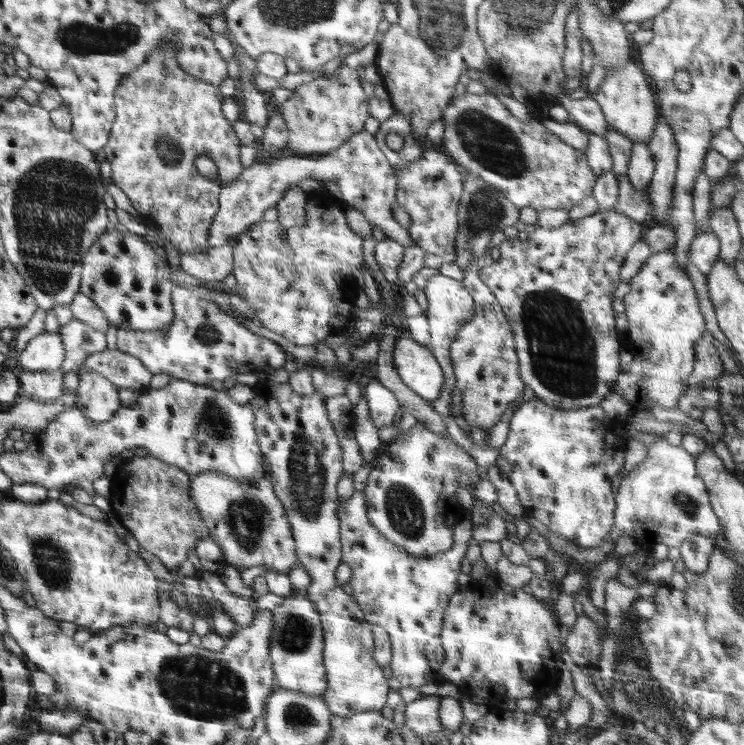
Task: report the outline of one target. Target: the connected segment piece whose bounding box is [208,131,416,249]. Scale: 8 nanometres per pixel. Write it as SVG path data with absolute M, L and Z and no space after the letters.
M362 131L354 134L338 150L326 155L274 159L270 154L260 153L258 160L250 168L244 169L236 181L221 182L219 209L209 228L209 246L212 249L219 249L223 244L233 241L237 235L262 221L264 211L275 207L291 185L300 185L308 179L335 181L342 194L342 202L362 212L373 227L380 228L386 236L399 242L403 247L416 245L408 230L400 226L392 214L392 205L396 204L397 188L394 167L390 167L374 136Z

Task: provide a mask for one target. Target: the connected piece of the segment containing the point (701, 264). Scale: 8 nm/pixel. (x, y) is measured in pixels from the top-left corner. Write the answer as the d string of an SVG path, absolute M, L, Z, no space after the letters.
M710 227L706 232L694 237L688 250L688 262L694 264L694 268L702 275L707 276L718 258L719 238Z

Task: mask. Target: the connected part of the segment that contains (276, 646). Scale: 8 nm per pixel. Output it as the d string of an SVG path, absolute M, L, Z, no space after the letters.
M300 590L281 599L282 604L270 611L272 633L268 653L276 682L286 690L321 696L327 689L327 683L323 660L324 632L316 605L310 601L305 591Z

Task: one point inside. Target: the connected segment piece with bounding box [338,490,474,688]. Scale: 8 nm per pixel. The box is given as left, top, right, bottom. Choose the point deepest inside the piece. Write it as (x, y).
(406, 595)

